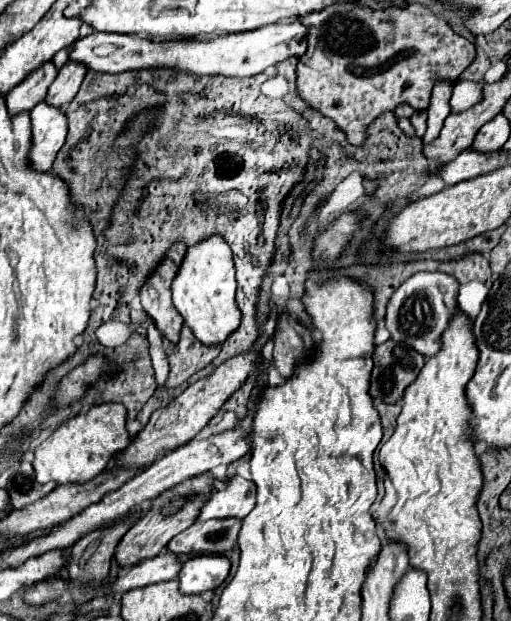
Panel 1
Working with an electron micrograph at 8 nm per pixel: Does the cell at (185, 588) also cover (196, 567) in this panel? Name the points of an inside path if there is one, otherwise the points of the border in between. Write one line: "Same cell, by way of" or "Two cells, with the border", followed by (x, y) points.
Same cell, by way of (186, 583)

